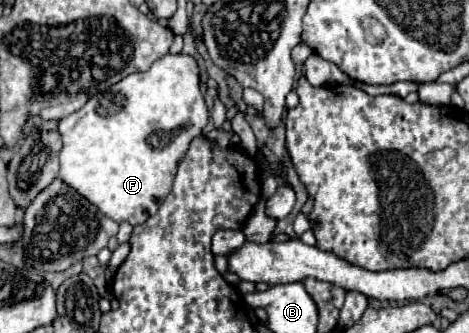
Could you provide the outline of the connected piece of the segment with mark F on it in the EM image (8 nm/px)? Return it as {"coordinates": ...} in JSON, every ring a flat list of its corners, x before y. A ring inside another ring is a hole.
{"coordinates":[[177,53,157,59,149,71,131,73,107,91,93,95,79,111,59,121,57,131,63,139,59,153,59,177,69,183,77,193,89,199,103,215,117,223,139,225,157,213,159,203,169,195,177,165,185,157,189,143,199,135,209,119,209,109,199,89,199,65,195,57],[147,139,155,139,155,149]]}

